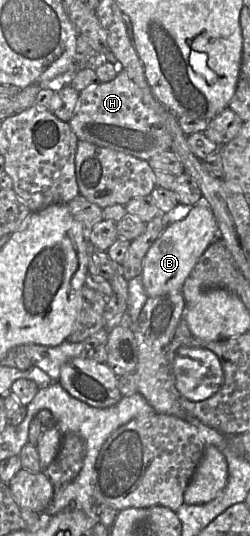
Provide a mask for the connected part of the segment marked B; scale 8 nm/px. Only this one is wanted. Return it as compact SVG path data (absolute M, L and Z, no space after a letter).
M200 202L190 207L187 216L166 225L146 253L142 281L147 297L182 292L183 284L208 246L218 238L218 225L211 208Z

